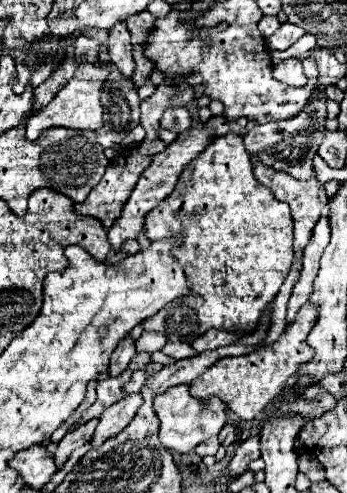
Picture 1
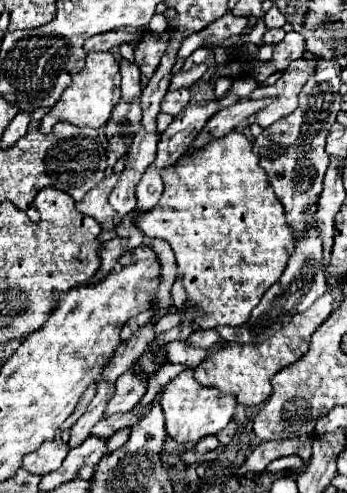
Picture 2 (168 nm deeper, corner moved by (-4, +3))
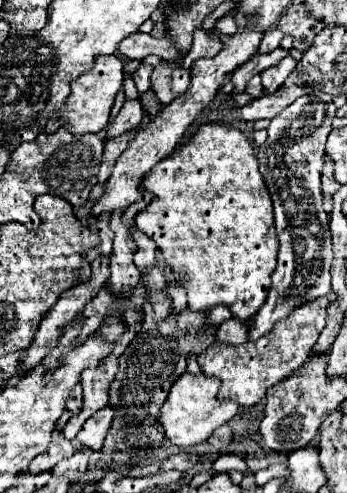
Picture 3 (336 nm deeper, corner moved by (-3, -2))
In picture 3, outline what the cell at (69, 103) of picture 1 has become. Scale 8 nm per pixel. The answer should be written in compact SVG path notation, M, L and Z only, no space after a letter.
M99 55L95 59L95 65L71 83L71 95L63 105L61 117L49 121L47 133L53 133L63 125L73 135L99 133L101 129L105 129L105 125L109 121L113 101L115 101L115 95L121 89L121 83L123 83L123 63L119 61L119 57L117 55Z

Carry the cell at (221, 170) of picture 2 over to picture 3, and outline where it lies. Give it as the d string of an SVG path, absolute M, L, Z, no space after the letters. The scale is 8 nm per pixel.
M201 125L185 145L159 161L143 177L141 185L153 193L155 199L135 217L135 225L157 243L177 283L187 291L189 309L207 311L215 305L225 305L235 319L243 323L249 321L261 303L265 303L269 291L269 279L277 264L277 235L273 203L247 137L231 125Z

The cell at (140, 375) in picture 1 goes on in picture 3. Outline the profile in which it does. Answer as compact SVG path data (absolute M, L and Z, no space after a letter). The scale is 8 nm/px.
M105 405L103 409L99 409L91 419L85 421L83 429L77 433L77 443L83 445L83 447L89 447L89 449L101 449L103 445L103 439L111 427L115 419L115 407L109 407Z

